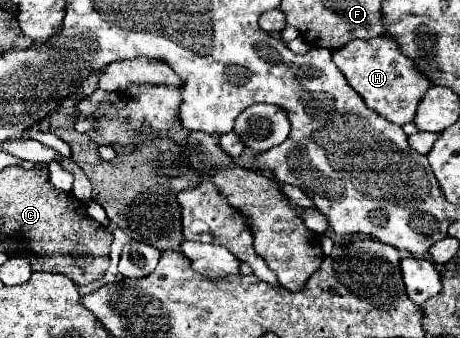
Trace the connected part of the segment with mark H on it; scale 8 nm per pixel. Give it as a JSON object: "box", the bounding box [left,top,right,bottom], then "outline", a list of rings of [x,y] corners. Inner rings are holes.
{"box":[333,36,431,126],"outline":[[[387,36],[371,40],[351,40],[343,48],[333,50],[333,62],[345,74],[351,88],[361,94],[367,108],[399,126],[413,120],[421,96],[431,86],[431,82],[423,74],[415,72],[413,62],[399,52],[397,42]]]}

